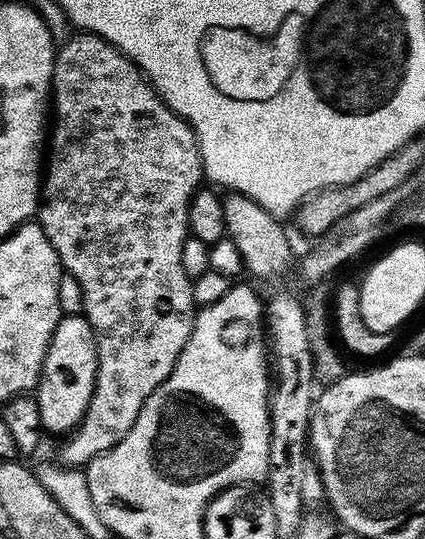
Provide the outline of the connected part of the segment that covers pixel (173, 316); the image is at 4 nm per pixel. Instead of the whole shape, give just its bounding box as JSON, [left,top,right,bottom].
[37,33,204,469]

